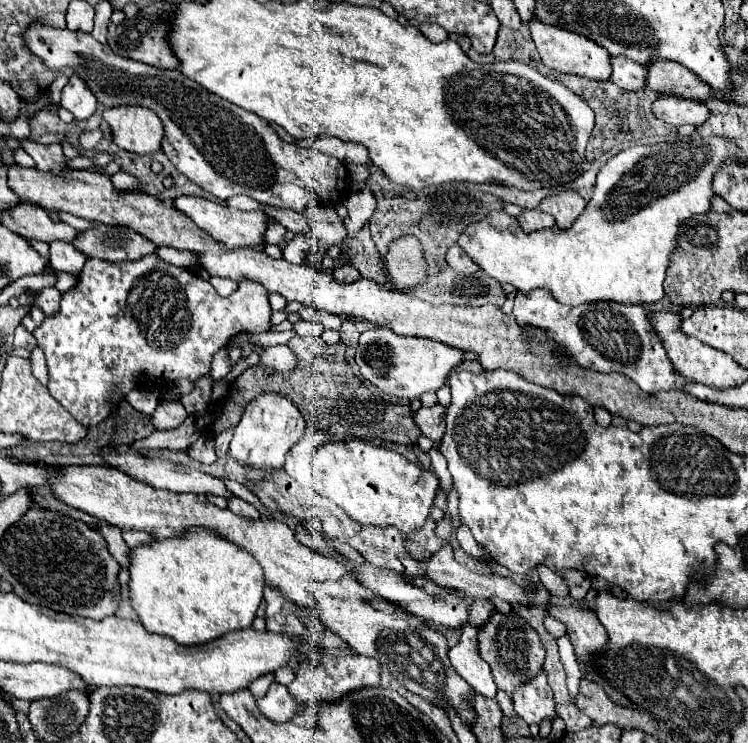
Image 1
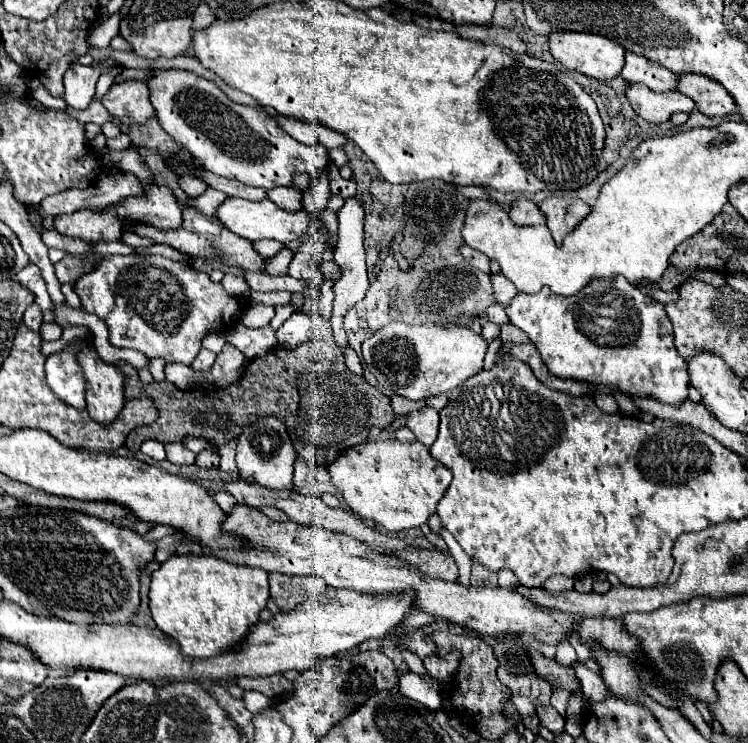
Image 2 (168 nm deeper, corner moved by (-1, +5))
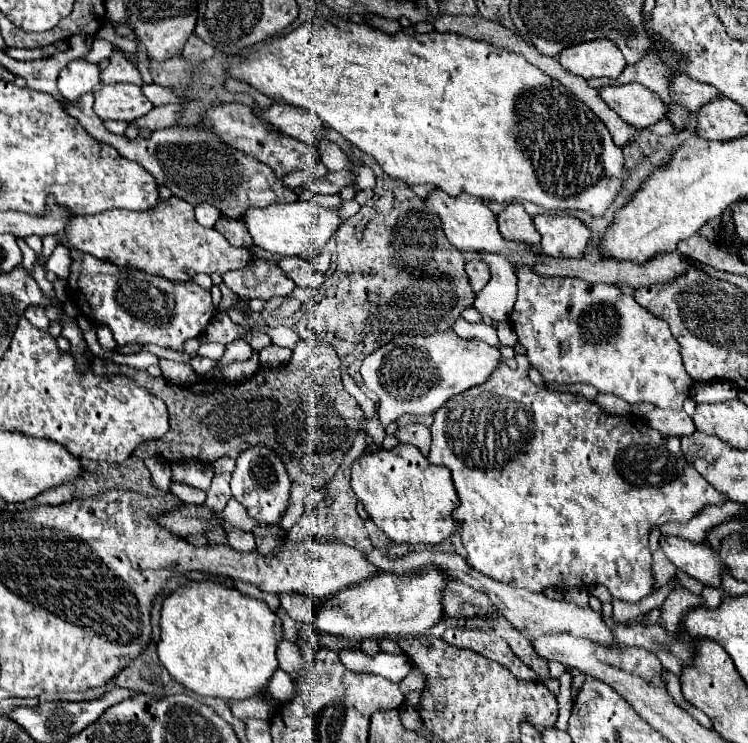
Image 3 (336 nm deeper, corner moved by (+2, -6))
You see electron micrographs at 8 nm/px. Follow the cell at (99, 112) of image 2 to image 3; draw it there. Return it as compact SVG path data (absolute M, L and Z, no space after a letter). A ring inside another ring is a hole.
M159 105L151 113L147 113L145 117L133 121L132 125L139 130L149 129L149 131L171 127L175 123L175 119L177 119L177 113L179 113L177 105Z

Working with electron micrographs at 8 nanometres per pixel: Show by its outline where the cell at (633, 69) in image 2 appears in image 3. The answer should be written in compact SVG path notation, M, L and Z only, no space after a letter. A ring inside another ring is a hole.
M677 75L669 81L669 97L691 113L695 113L701 105L705 105L707 101L719 95L721 93L713 91L713 87L707 87L705 83L697 83L687 75Z

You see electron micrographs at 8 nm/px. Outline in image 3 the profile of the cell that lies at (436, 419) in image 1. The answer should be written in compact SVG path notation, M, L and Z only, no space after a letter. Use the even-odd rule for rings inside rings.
M411 423L411 425L399 427L397 433L395 433L395 437L397 437L401 443L411 443L411 445L419 447L423 455L429 453L429 447L431 447L431 431L429 431L429 427L425 427L425 425Z

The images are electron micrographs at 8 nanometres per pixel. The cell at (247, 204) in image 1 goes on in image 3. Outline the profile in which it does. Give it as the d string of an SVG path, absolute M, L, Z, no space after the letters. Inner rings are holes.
M203 203L195 205L195 219L197 219L199 225L213 227L219 217L221 217L221 213L213 205L203 205Z

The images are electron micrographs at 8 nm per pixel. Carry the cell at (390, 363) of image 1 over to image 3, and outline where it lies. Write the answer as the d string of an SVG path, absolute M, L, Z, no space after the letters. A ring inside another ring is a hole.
M455 331L399 335L363 359L361 377L365 387L379 397L381 423L389 425L405 413L435 413L453 395L485 383L499 359L501 355L497 347L477 339L461 339Z

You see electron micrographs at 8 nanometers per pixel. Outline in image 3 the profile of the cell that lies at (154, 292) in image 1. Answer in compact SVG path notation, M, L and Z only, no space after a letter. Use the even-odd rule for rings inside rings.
M73 249L71 275L67 279L67 283L71 287L71 297L75 299L81 313L89 321L95 321L97 325L107 325L113 331L113 337L119 343L119 347L135 345L135 343L137 345L155 343L155 345L165 347L165 349L183 351L183 343L187 339L195 339L195 337L203 335L203 331L207 329L207 325L215 317L215 305L211 301L211 293L193 281L177 283L177 281L165 279L161 275L148 275L140 270L132 270L129 275L125 275L125 273L127 271L119 269L113 263L99 261L91 255L85 255L85 253Z

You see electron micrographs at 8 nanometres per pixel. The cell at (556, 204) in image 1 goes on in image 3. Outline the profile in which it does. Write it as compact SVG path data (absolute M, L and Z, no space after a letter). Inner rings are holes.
M537 215L535 227L541 233L541 247L551 257L583 257L589 243L587 225L573 215Z

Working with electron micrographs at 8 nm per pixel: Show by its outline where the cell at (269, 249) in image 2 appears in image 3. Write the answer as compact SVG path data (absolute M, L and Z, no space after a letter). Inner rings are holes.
M179 197L159 201L147 211L113 209L97 215L75 215L65 227L65 237L75 249L119 267L133 267L145 273L165 275L173 281L187 281L195 273L227 273L241 269L255 259L251 247L231 247L221 233L205 229L195 221L193 205Z

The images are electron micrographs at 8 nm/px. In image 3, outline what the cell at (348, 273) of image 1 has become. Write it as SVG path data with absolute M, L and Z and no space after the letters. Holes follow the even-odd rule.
M253 247L253 251L257 251L257 257L261 259L271 259L275 263L279 263L279 267L287 273L289 279L295 281L295 285L301 287L321 287L325 277L323 273L315 271L313 265L301 257L293 257L293 259L281 259L279 255L269 255L269 251L261 251L259 247Z

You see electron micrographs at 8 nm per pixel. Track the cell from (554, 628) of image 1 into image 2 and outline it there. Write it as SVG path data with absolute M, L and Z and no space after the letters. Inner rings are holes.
M568 640L560 642L560 646L556 648L556 662L564 664L564 666L572 666L576 662L576 658L578 658L576 650L570 646L570 642Z

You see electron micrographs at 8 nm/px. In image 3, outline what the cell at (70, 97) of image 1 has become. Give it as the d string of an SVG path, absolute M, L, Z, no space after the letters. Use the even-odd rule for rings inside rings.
M73 59L65 69L59 73L59 93L69 101L75 103L83 93L93 91L99 85L99 67L93 63L85 63L83 59Z

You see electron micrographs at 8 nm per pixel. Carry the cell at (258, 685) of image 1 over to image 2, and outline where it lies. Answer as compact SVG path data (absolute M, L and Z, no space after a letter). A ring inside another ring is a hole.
M246 690L242 700L244 700L244 706L252 712L252 716L264 712L270 706L270 700L262 692L254 692L254 690Z

